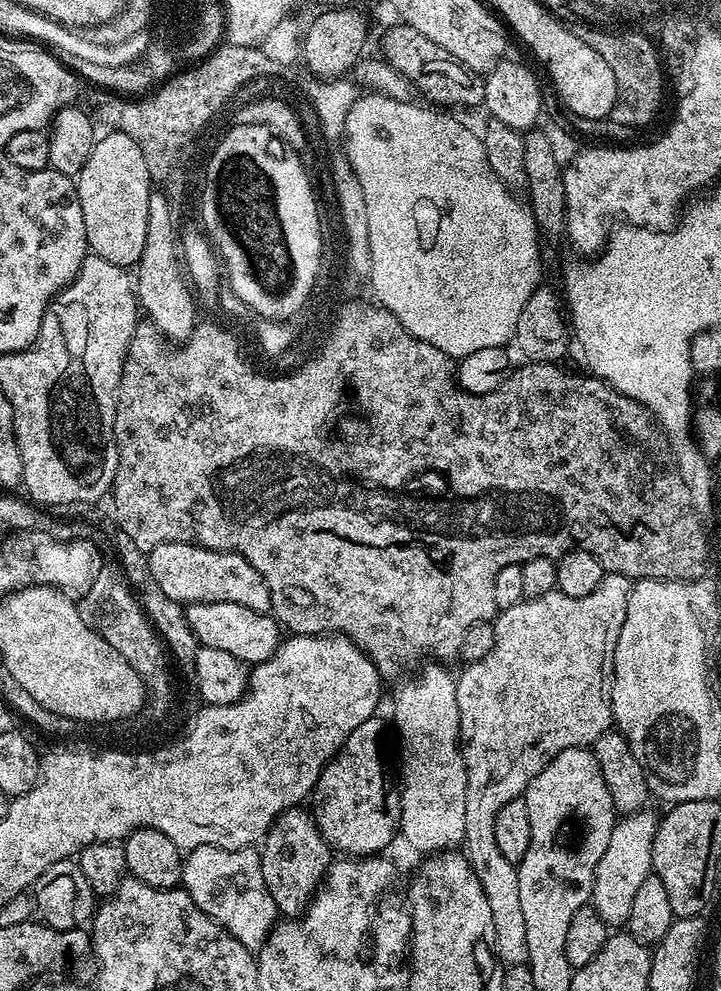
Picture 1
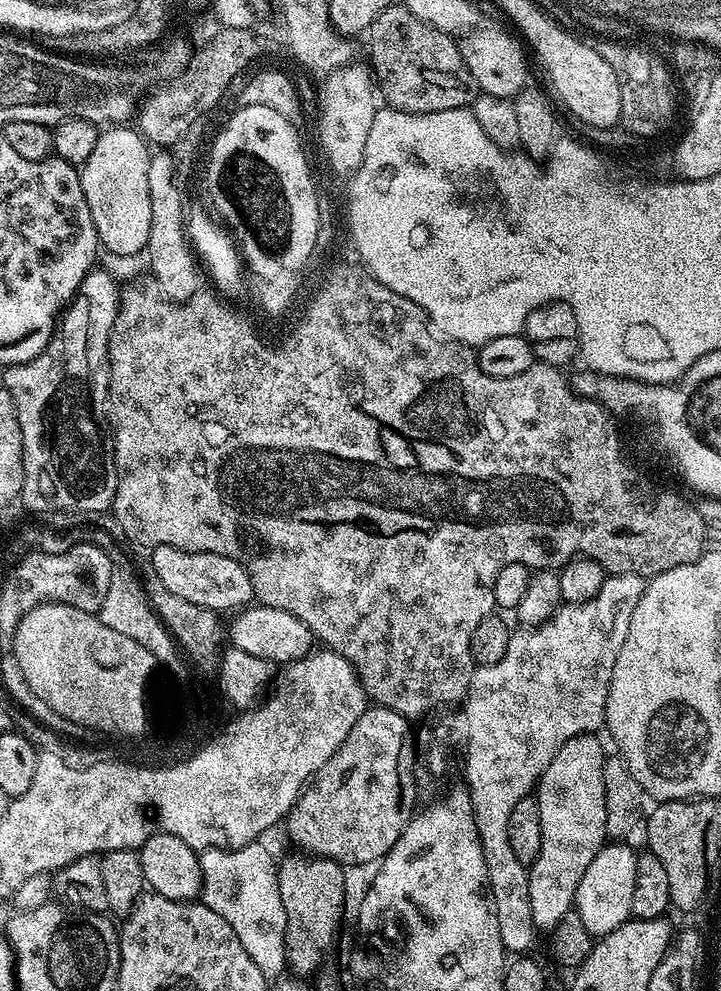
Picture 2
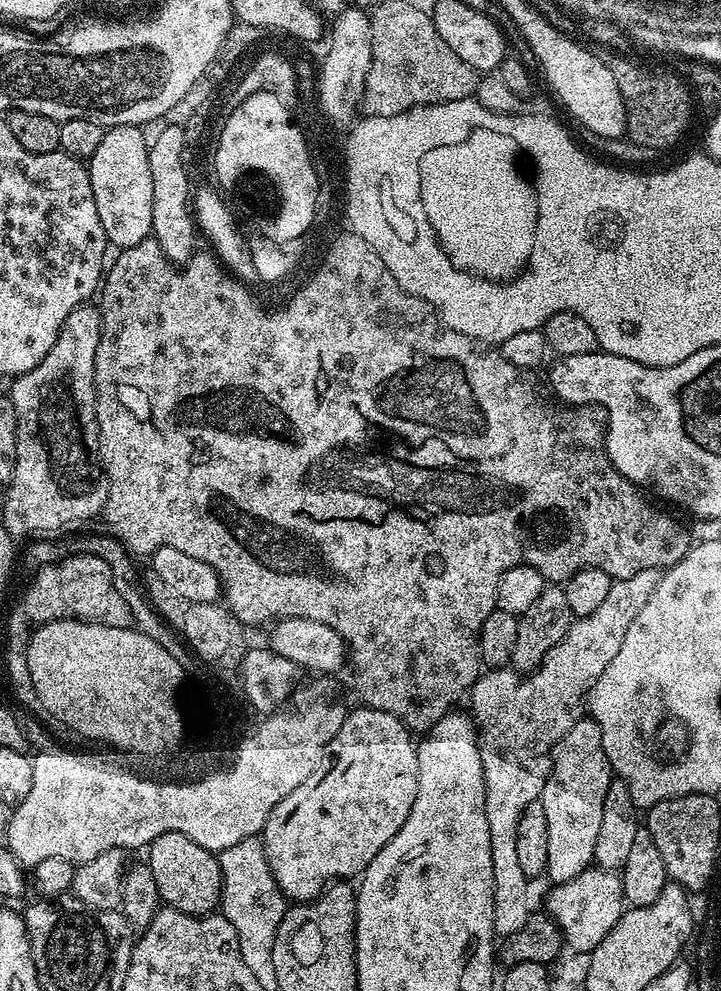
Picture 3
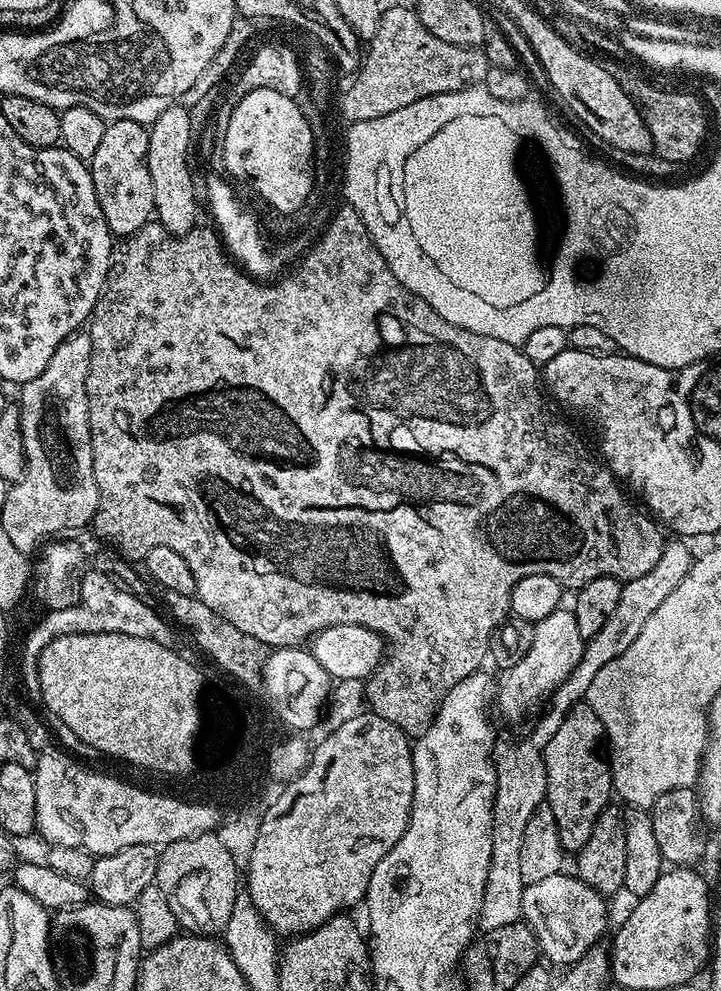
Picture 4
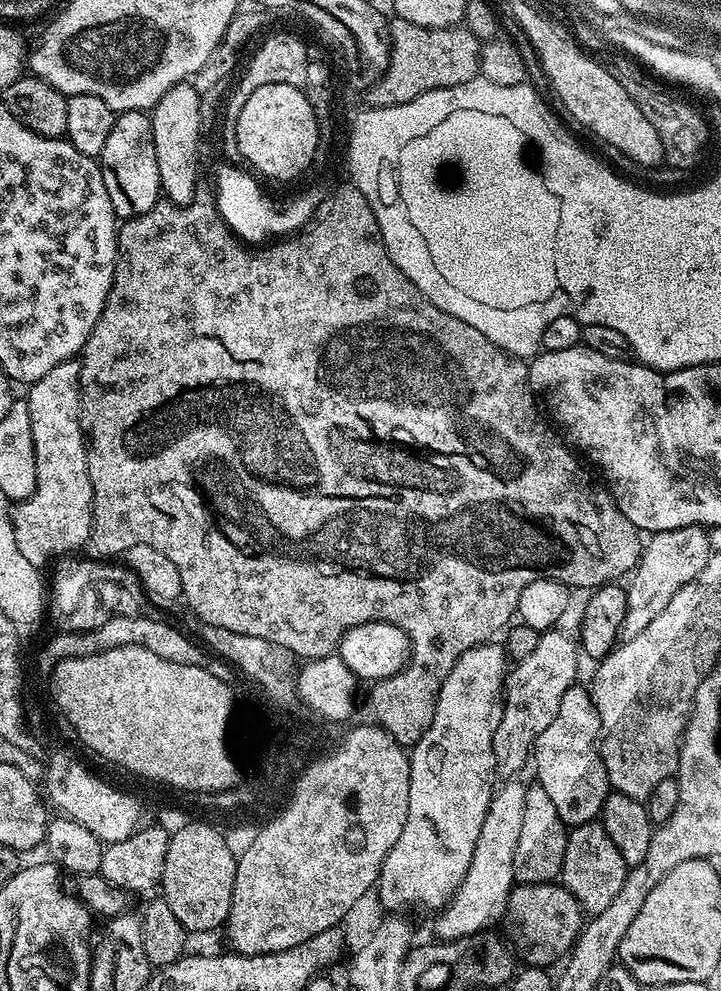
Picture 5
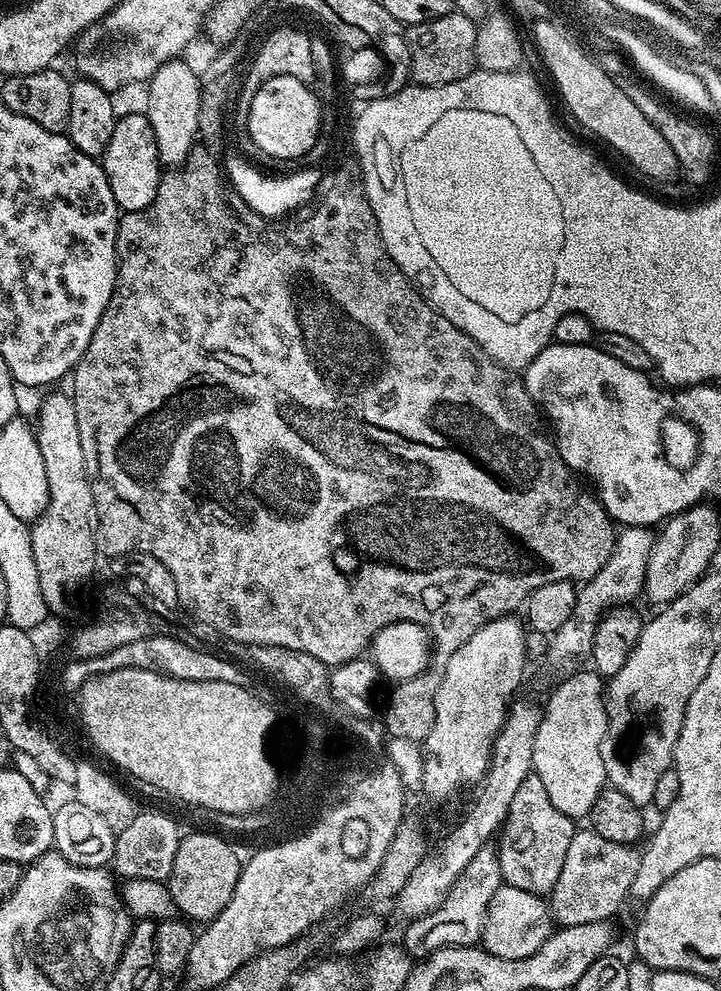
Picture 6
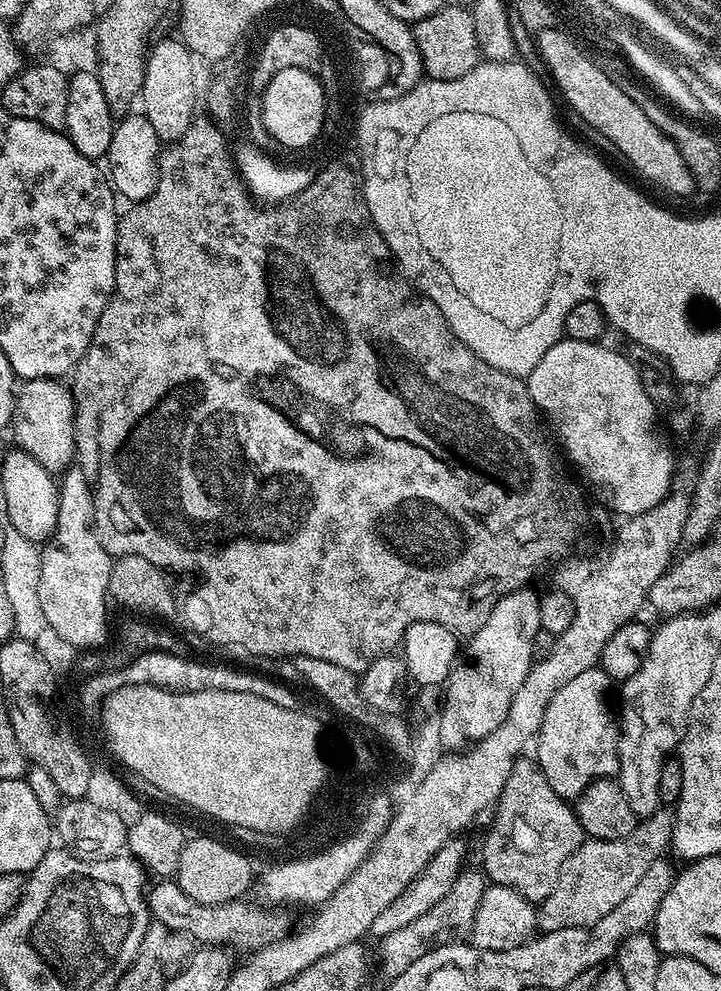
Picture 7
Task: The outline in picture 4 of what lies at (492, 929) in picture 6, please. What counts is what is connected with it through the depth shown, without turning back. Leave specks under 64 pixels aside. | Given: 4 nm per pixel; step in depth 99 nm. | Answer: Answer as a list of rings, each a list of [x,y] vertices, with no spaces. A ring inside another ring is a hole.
[[[562,870],[542,878],[542,882],[525,884],[520,915],[525,924],[534,930],[541,957],[549,965],[567,966],[578,962],[586,950],[601,941],[600,935],[608,928],[609,901],[598,890],[586,886],[579,876]]]

